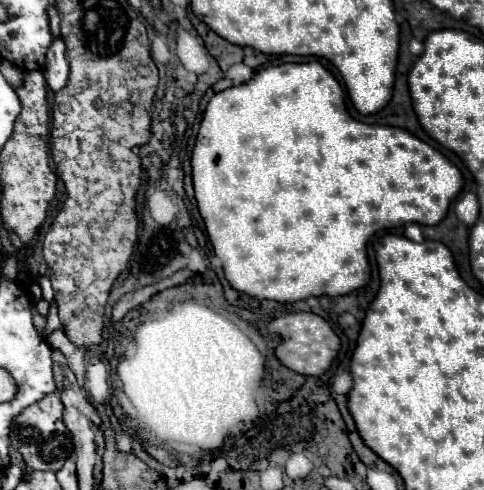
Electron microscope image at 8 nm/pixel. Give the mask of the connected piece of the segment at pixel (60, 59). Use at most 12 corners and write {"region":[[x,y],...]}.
{"region":[[54,38],[46,54],[44,78],[58,92],[68,82],[66,44]]}

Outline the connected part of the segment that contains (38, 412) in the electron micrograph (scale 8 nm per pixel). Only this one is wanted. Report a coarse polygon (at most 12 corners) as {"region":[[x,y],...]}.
{"region":[[58,392],[26,408],[12,446],[28,470],[58,472],[72,454]]}

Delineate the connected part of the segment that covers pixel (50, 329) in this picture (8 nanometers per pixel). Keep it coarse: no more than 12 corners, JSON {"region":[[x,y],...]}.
{"region":[[56,299],[49,303],[47,335],[62,327]]}

